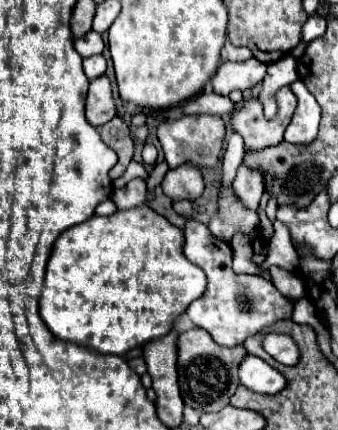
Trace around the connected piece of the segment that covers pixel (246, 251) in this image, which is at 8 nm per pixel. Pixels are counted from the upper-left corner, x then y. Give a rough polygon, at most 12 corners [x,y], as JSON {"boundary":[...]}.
{"boundary":[[241,234],[233,240],[233,270],[269,278],[251,262],[253,248]]}

